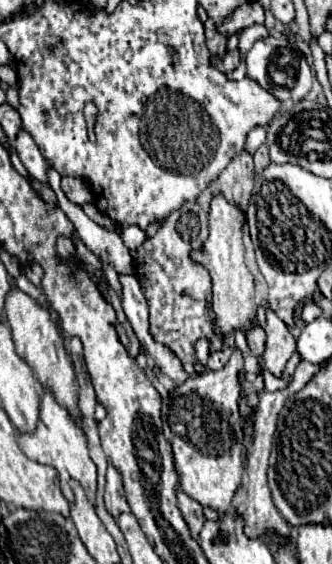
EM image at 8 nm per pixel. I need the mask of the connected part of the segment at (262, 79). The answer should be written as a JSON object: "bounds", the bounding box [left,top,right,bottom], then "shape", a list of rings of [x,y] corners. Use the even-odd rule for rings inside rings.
{"bounds":[245,37,289,91],"shape":[[[267,37],[267,39],[255,41],[253,47],[245,55],[247,77],[257,81],[267,91],[273,89],[273,83],[271,83],[271,77],[269,77],[269,63],[271,63],[271,57],[281,47],[289,47],[289,41],[287,39],[279,39],[279,37]]]}

